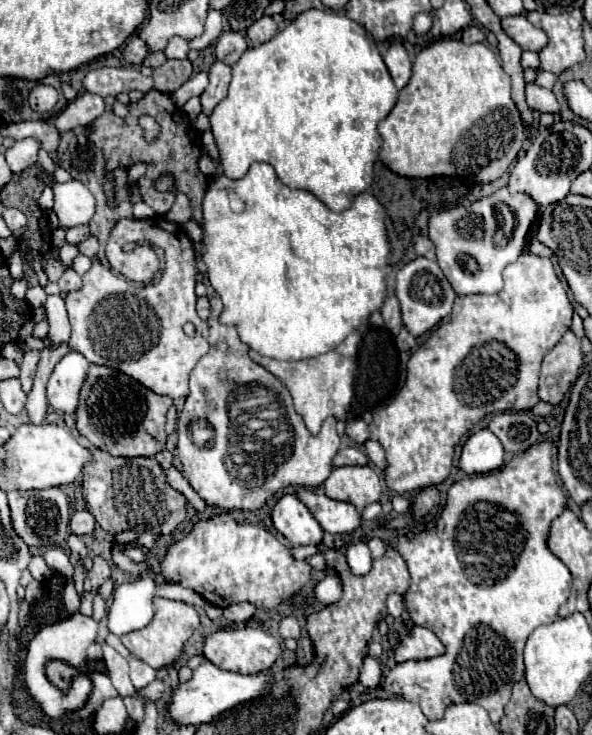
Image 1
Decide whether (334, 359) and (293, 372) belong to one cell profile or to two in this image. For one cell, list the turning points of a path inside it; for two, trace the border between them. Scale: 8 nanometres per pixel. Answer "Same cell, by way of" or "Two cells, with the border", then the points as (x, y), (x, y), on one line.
Same cell, by way of (312, 373)

